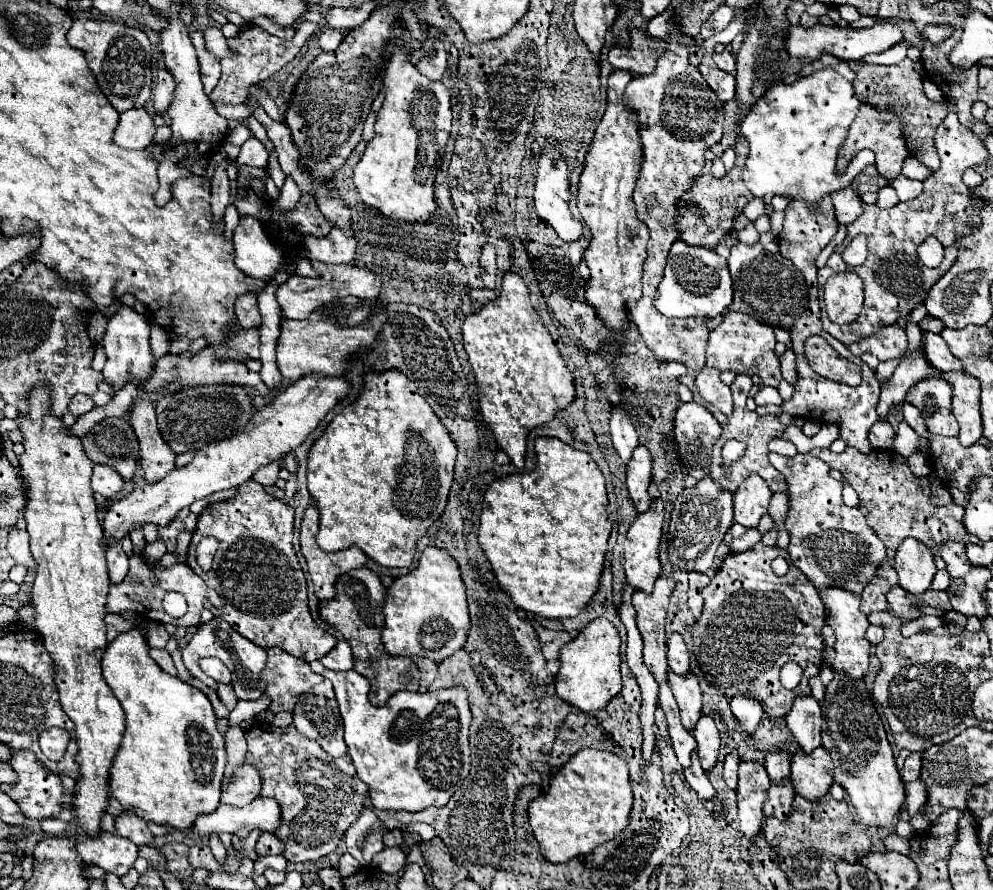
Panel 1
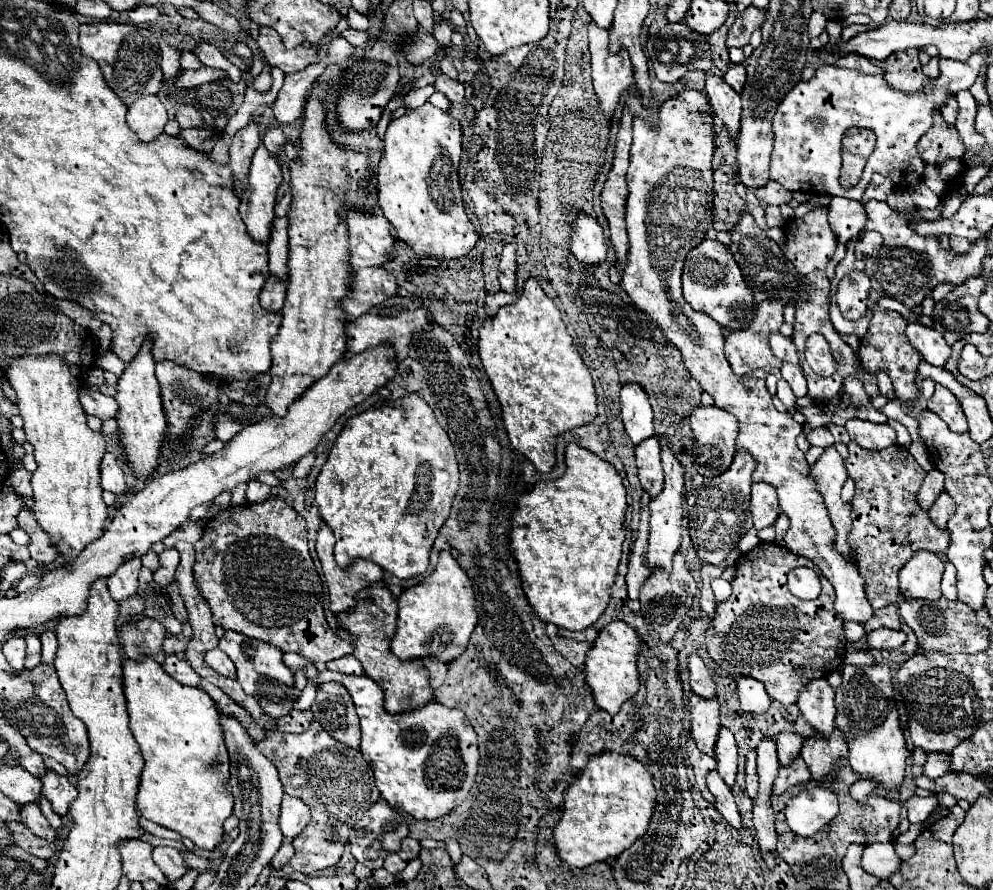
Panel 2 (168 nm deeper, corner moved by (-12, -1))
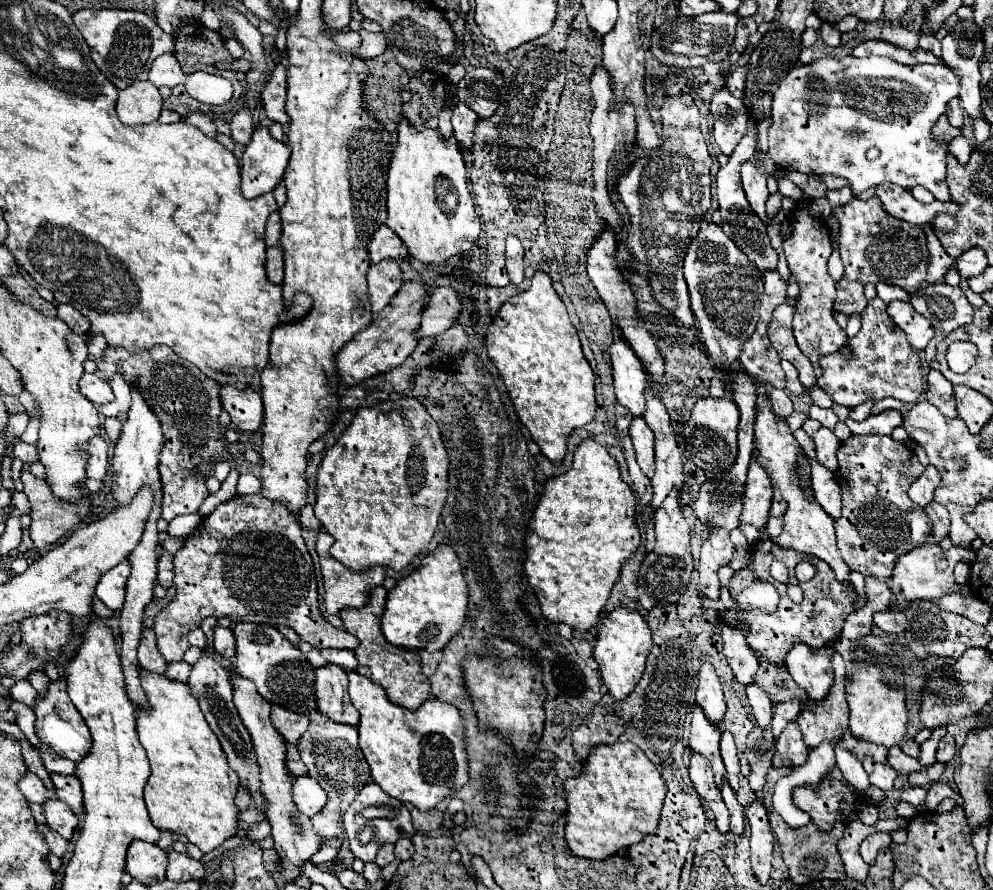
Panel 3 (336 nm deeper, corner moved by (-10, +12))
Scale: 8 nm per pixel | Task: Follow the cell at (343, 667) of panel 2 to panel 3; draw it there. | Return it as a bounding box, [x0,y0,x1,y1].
[321,650,357,672]

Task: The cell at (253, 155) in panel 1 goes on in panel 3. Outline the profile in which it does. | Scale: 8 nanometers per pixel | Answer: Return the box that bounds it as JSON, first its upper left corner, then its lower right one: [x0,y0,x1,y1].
[241,128,289,198]

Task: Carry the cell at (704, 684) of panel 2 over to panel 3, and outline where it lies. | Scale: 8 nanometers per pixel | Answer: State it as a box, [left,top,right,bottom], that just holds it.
[697,662,725,724]

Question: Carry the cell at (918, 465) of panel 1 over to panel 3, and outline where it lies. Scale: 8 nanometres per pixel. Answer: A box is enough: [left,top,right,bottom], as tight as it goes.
[909,466,941,506]

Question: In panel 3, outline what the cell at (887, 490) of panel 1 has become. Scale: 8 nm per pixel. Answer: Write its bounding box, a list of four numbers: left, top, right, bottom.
[835,436,931,580]

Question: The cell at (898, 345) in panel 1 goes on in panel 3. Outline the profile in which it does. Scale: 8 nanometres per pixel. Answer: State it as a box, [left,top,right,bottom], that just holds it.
[819,298,923,408]

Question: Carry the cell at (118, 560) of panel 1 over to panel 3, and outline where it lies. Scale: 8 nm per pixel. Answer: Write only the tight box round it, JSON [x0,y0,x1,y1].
[97,560,129,612]

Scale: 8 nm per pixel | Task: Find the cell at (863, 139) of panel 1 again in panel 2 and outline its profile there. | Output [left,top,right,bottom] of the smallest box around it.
[841,127,875,187]

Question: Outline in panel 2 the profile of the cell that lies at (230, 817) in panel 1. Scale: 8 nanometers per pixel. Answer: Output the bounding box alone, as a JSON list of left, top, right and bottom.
[279,795,311,841]

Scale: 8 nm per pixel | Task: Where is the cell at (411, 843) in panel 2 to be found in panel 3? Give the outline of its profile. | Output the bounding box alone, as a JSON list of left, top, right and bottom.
[395,838,413,860]

